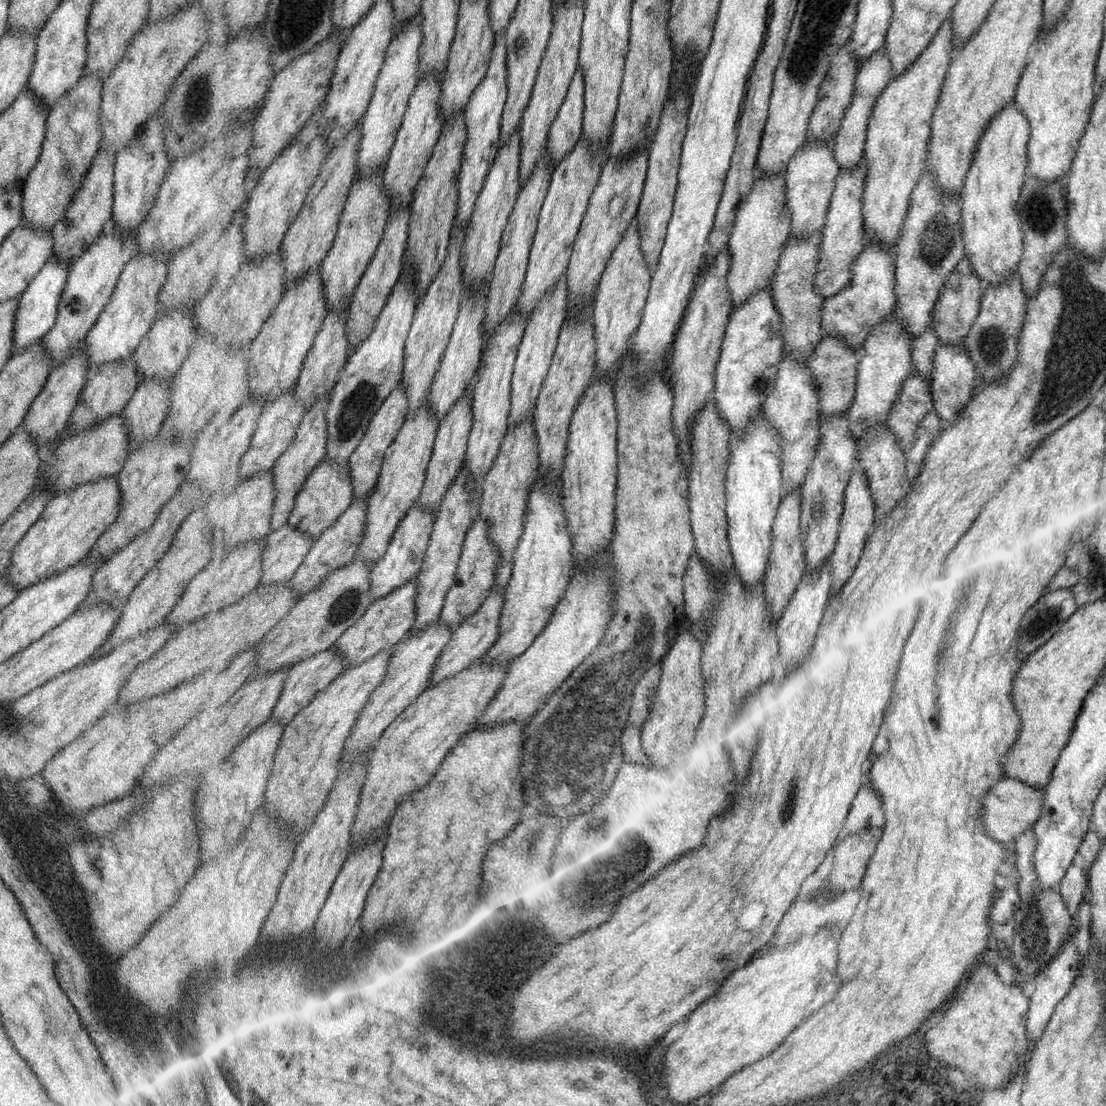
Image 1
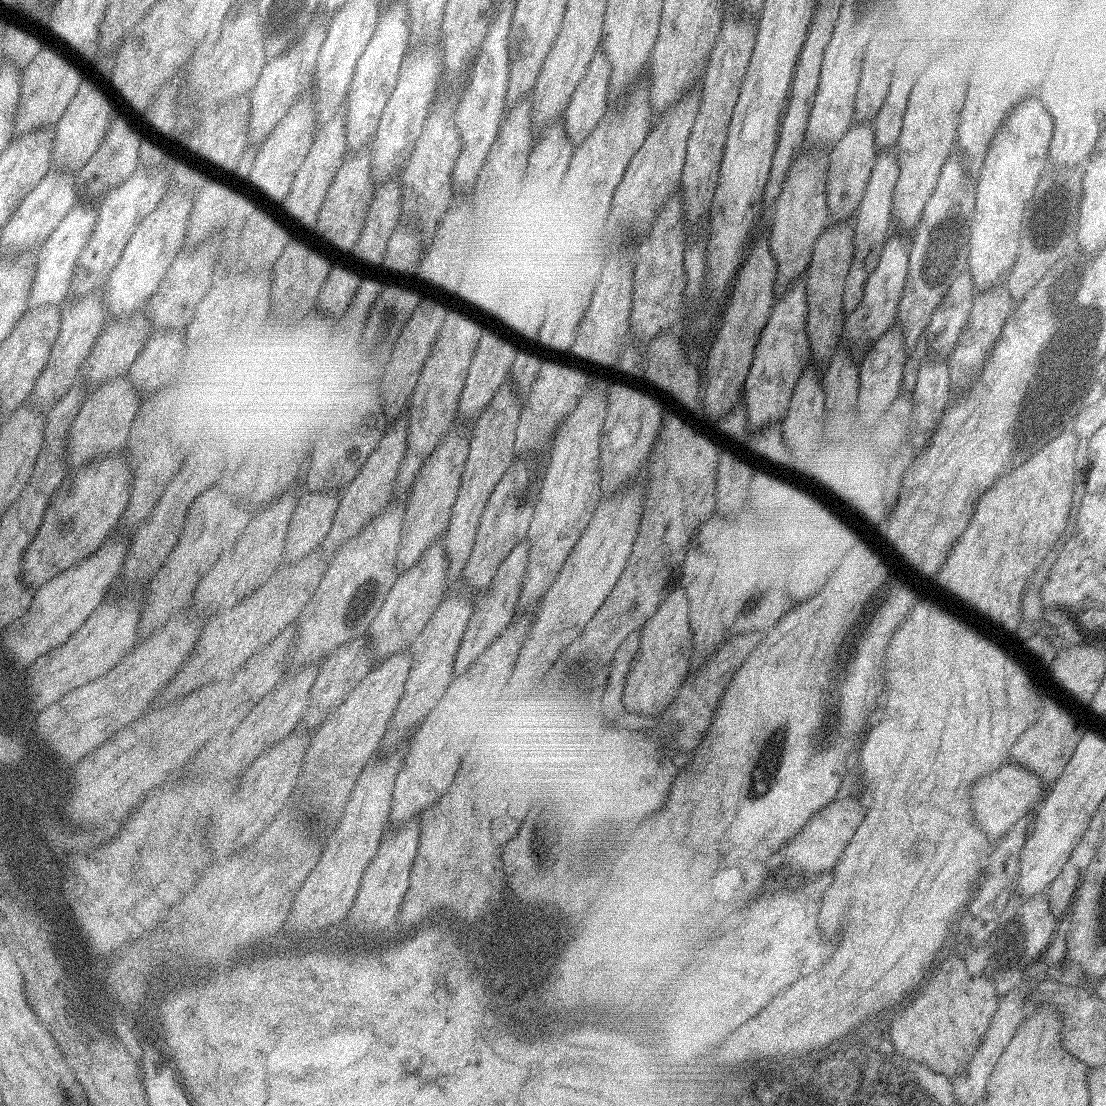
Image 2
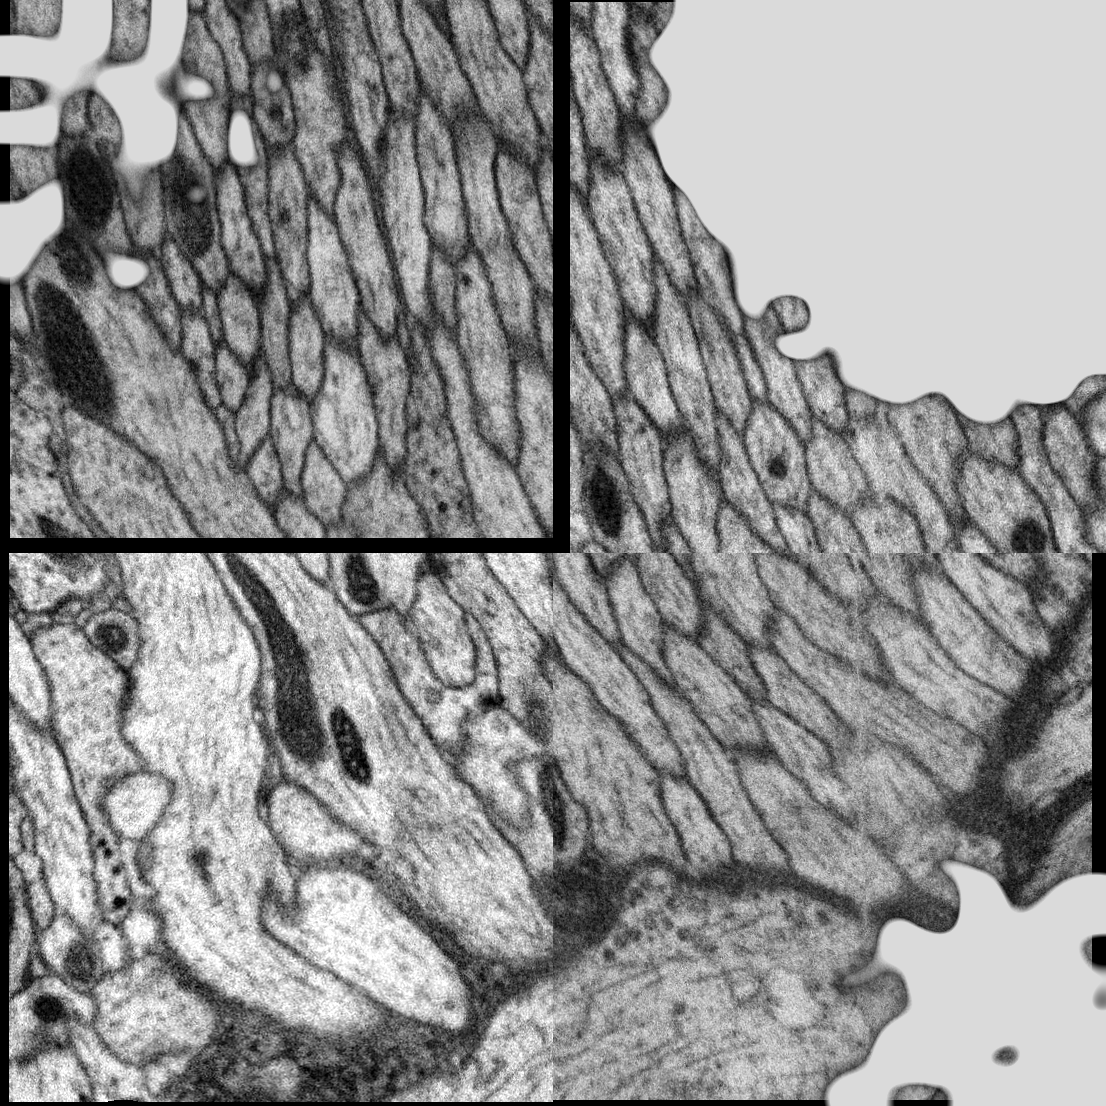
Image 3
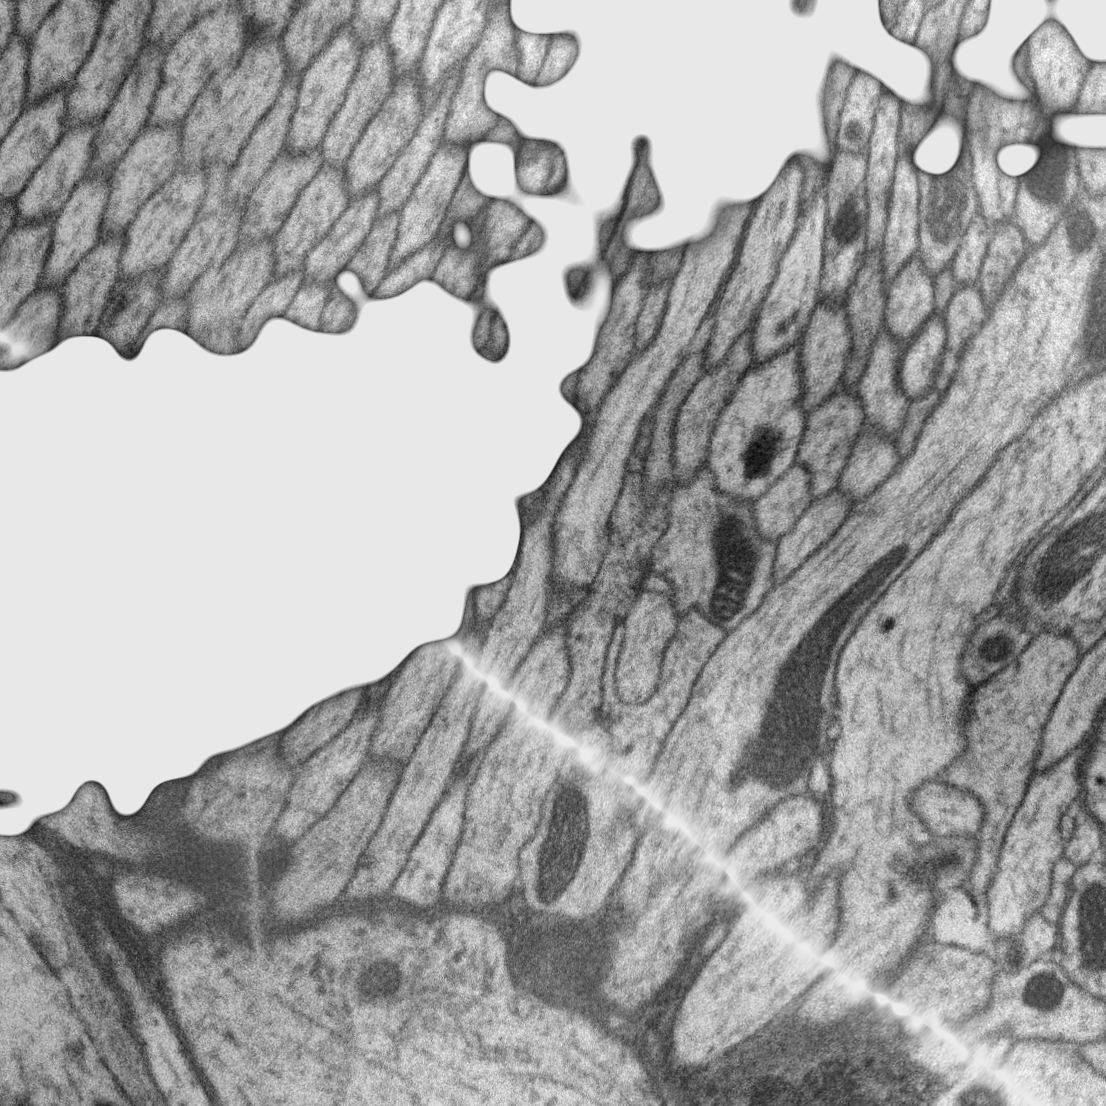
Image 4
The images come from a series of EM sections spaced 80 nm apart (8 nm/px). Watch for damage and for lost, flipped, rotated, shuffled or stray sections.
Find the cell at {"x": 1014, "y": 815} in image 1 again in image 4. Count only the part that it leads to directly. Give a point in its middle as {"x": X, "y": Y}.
{"x": 949, "y": 810}

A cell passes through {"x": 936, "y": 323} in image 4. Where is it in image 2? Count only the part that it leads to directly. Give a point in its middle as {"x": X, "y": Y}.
{"x": 892, "y": 434}

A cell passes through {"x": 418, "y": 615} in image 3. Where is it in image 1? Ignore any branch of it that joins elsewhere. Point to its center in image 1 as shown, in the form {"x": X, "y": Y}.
{"x": 670, "y": 734}

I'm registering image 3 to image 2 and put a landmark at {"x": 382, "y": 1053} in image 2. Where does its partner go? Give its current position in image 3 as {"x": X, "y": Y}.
{"x": 716, "y": 999}

